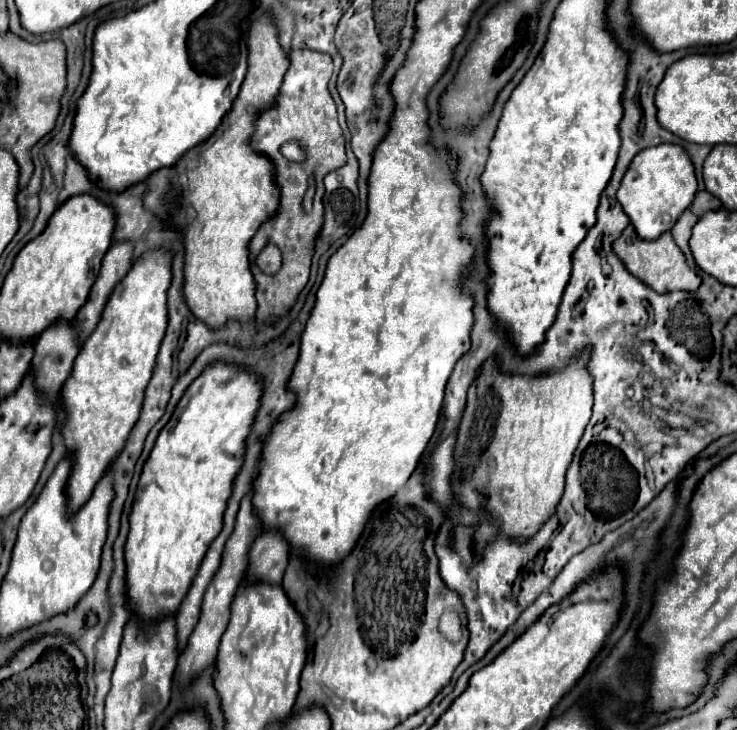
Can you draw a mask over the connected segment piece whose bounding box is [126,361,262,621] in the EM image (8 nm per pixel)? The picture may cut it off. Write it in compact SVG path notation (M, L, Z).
M210 363L198 379L186 389L170 421L160 431L156 445L144 463L136 499L130 513L130 535L126 541L126 595L130 611L152 621L158 615L176 615L192 577L208 545L216 539L222 527L226 501L232 493L232 483L242 467L246 439L254 425L262 399L262 379L234 363Z

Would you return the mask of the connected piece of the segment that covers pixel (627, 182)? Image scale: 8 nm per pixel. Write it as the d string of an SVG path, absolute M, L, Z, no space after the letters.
M662 143L640 151L632 159L618 189L618 201L622 203L622 209L630 217L638 235L642 239L656 239L676 223L684 209L690 207L696 185L694 163L686 149L682 145Z

